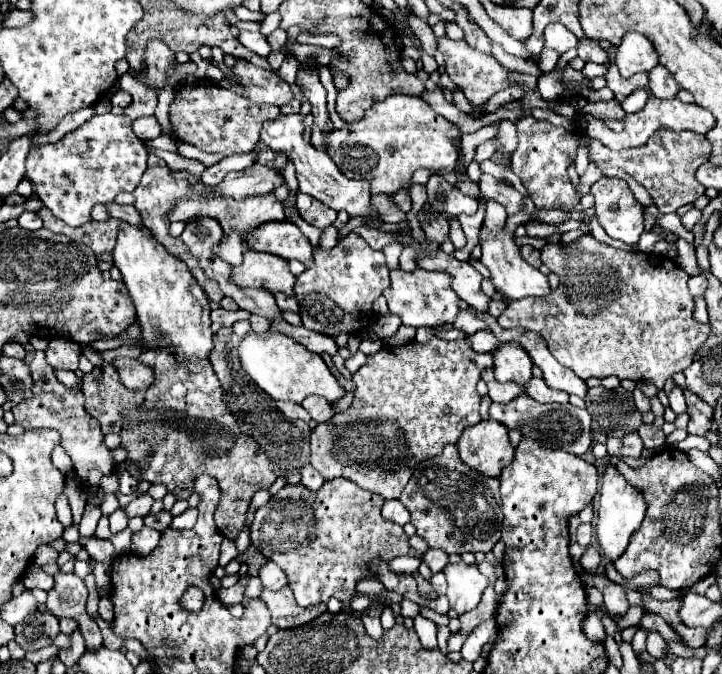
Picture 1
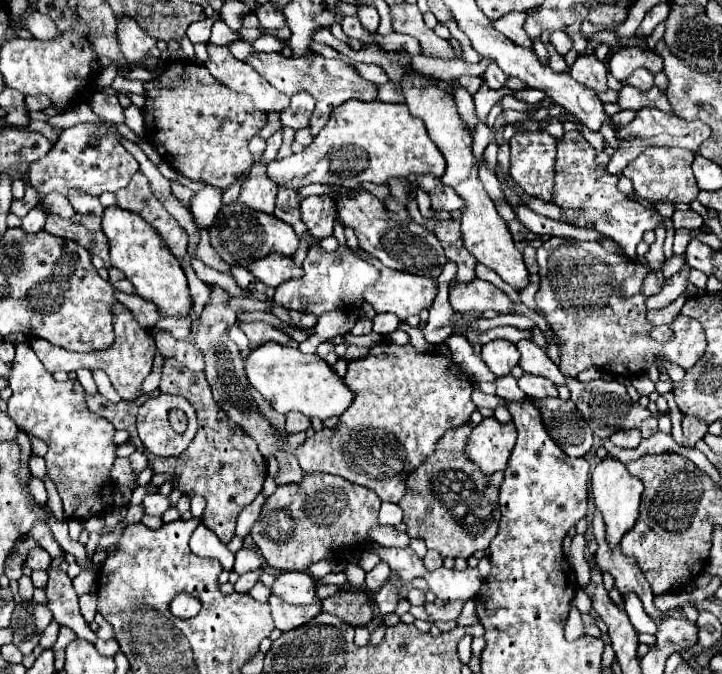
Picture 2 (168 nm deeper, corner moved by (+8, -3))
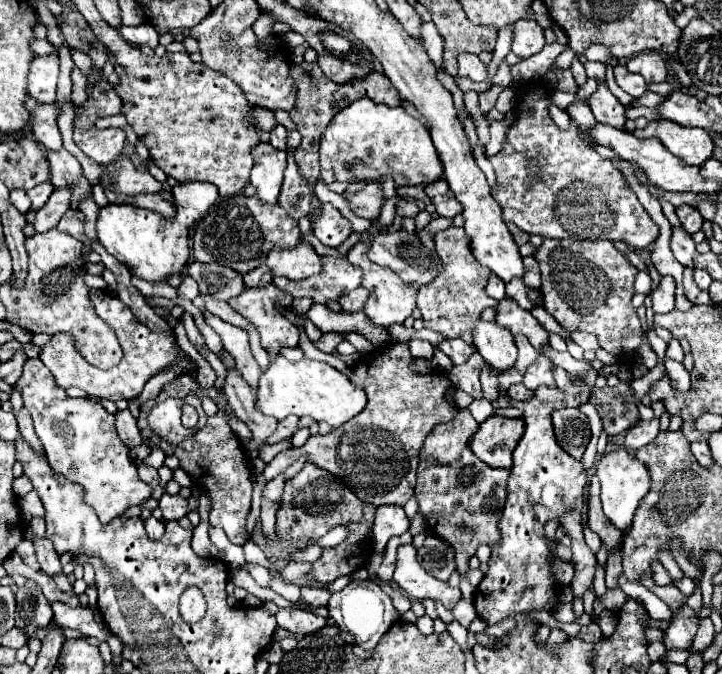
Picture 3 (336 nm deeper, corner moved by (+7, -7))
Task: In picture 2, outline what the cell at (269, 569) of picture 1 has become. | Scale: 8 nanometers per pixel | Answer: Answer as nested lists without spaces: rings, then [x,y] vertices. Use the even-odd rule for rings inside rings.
[[[287,571],[277,577],[271,591],[289,603],[307,605],[315,601],[315,587],[317,581],[311,575],[299,571]]]

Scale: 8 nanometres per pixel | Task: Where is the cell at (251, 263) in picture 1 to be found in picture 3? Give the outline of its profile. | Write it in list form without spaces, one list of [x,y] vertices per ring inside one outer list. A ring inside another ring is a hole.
[[[298,243],[294,249],[274,247],[266,259],[272,275],[284,275],[288,279],[306,279],[320,271],[320,255],[310,243]]]

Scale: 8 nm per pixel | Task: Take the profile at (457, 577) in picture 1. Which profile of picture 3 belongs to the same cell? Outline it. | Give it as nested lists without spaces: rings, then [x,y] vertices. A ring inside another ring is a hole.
[[[412,545],[398,547],[394,583],[412,601],[434,599],[434,601],[442,601],[446,609],[452,609],[462,599],[462,593],[458,587],[450,587],[446,581],[434,579],[422,569],[422,565],[416,559],[416,549]]]

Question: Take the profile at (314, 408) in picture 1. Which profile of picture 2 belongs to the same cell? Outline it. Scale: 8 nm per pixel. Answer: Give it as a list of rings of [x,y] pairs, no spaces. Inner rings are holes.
[[[293,411],[293,413],[287,413],[285,415],[285,431],[287,433],[299,433],[299,431],[307,431],[311,427],[309,423],[309,417]]]

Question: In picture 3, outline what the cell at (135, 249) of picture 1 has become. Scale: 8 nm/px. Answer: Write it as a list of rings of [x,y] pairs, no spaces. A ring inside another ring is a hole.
[[[110,203],[100,209],[96,231],[104,249],[122,265],[126,265],[134,277],[146,281],[166,281],[170,275],[184,271],[190,255],[186,245],[186,231],[168,221],[174,219],[162,219],[162,215],[148,209]]]

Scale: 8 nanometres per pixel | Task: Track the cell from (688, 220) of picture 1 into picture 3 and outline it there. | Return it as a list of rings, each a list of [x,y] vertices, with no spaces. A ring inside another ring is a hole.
[[[680,205],[680,207],[676,207],[676,215],[680,217],[682,227],[684,227],[690,235],[702,229],[704,219],[702,219],[702,215],[700,215],[694,207],[690,207],[690,205]]]

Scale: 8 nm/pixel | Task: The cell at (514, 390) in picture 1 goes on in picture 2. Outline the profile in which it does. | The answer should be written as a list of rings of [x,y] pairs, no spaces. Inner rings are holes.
[[[505,375],[497,381],[497,395],[503,397],[503,399],[509,399],[509,401],[521,401],[525,397],[525,393],[519,389],[517,385],[517,379],[513,375]]]

